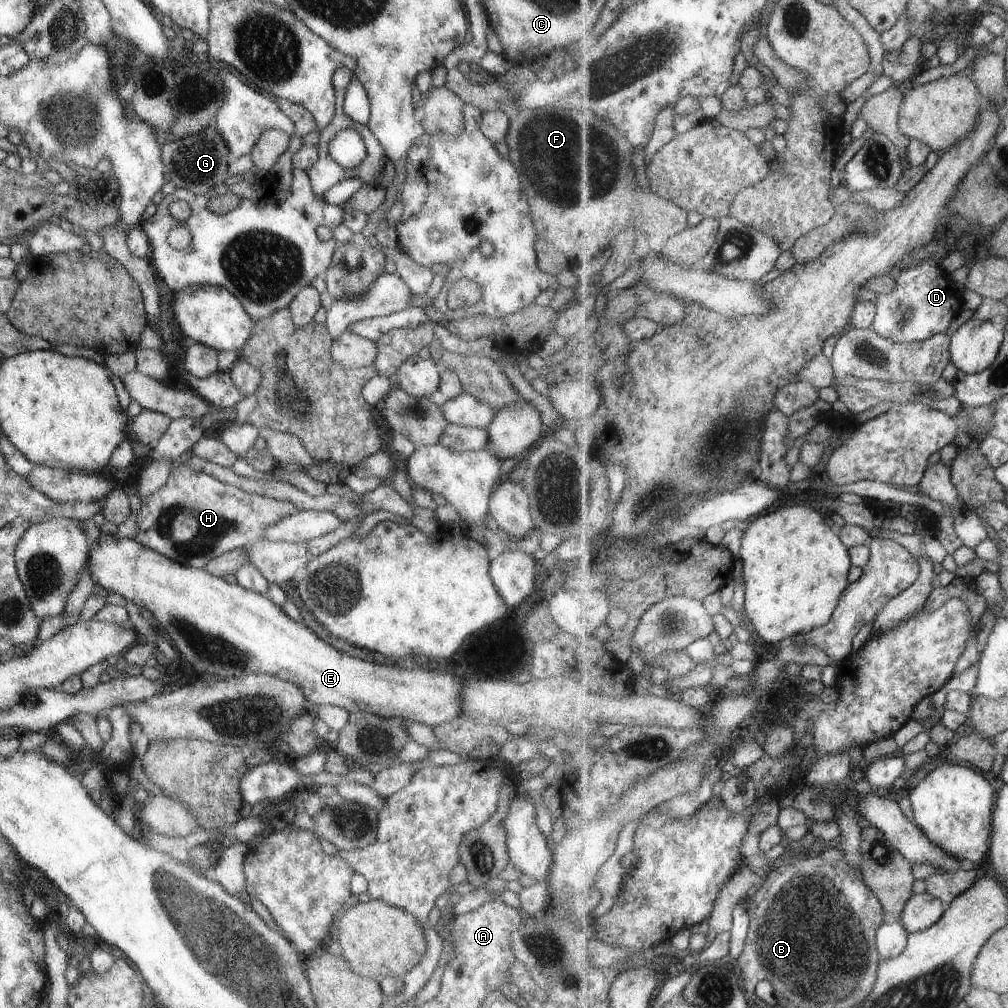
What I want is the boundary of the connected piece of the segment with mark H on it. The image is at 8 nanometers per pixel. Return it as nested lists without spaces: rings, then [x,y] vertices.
[[[179,464],[171,470],[171,474],[159,490],[141,499],[136,514],[138,531],[134,539],[141,546],[154,550],[172,561],[203,569],[212,558],[235,547],[242,547],[255,539],[261,539],[267,525],[299,511],[301,510],[289,503],[245,492],[230,484],[219,482],[204,472],[197,472]]]

